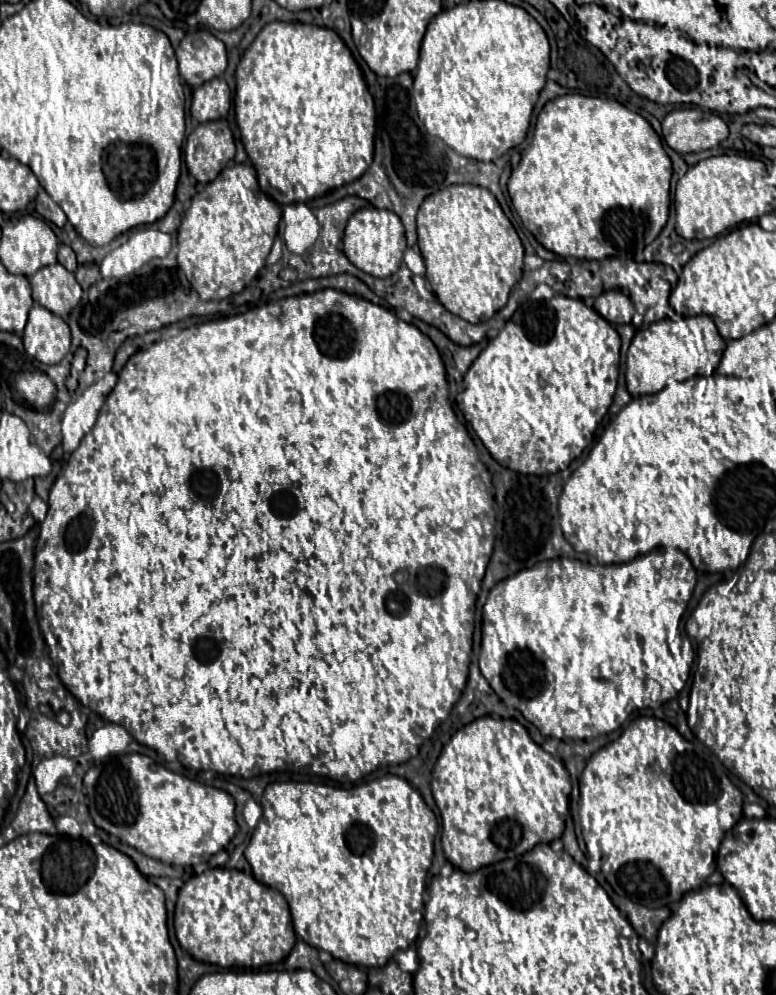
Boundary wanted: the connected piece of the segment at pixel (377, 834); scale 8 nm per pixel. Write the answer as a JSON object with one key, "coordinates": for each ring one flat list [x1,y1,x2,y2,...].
{"coordinates":[[386,774,351,789,299,781,271,783,261,797,261,807,263,819,251,835,245,859,259,883,277,889,287,899,293,929,301,940,347,965,365,967,385,967,395,951,415,943,423,919,423,891,433,859,437,819,405,779]]}

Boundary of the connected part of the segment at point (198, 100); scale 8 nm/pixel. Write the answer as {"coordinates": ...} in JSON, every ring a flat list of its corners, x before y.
{"coordinates":[[217,77,195,89,193,103,191,103,191,115,199,123,205,123,209,119,227,117,229,107,231,107,231,91,225,79]]}

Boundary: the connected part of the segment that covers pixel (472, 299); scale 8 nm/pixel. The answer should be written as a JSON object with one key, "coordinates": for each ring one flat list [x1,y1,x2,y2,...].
{"coordinates":[[451,185,445,191,429,195,419,207,416,230,418,242,407,249,417,249,419,255,423,255,427,281,447,311,469,323,481,323,505,307,513,285,521,279,525,249,517,231,489,189,477,185]]}

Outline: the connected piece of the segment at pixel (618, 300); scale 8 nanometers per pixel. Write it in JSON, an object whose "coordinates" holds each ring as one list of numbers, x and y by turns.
{"coordinates":[[605,291,595,299,595,311,599,311,599,315,603,315,603,319,607,319,611,325,623,325,623,323,631,323,631,317,635,313,633,303,627,295,623,295,621,291]]}

